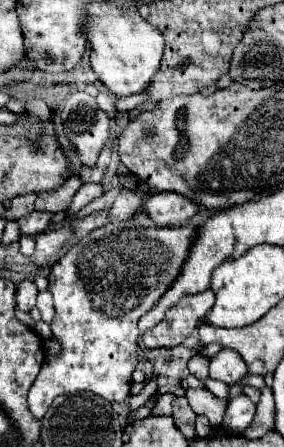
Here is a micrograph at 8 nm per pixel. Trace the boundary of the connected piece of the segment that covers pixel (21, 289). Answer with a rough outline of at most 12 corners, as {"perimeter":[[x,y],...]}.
{"perimeter":[[20,281],[16,291],[18,309],[30,313],[36,303],[34,281]]}

